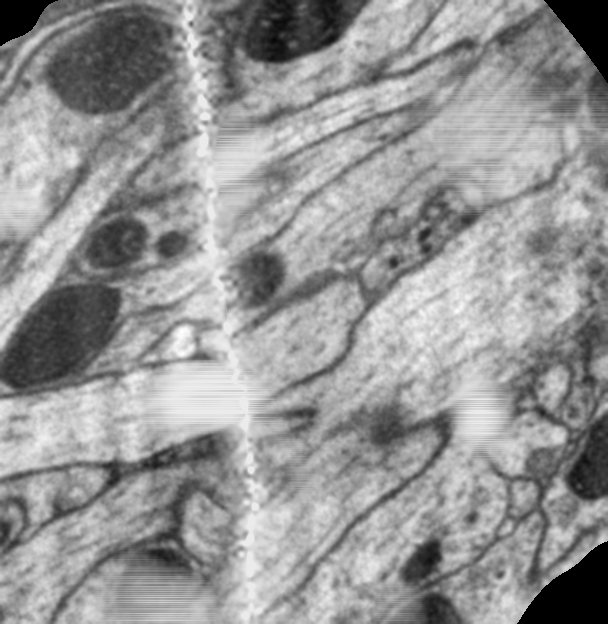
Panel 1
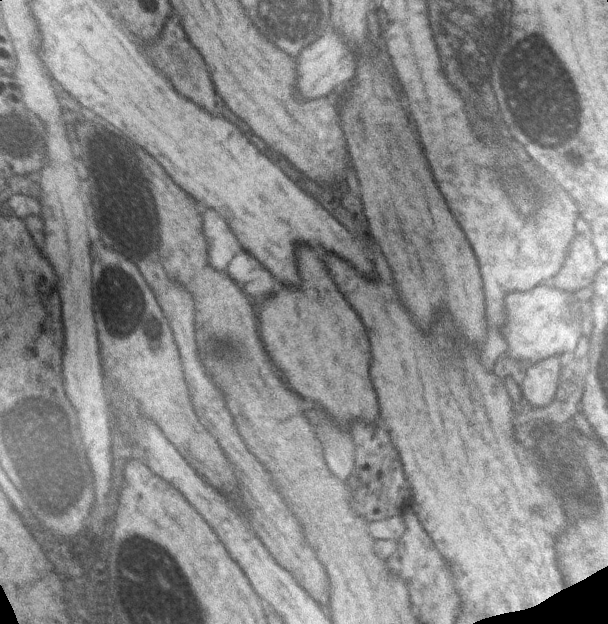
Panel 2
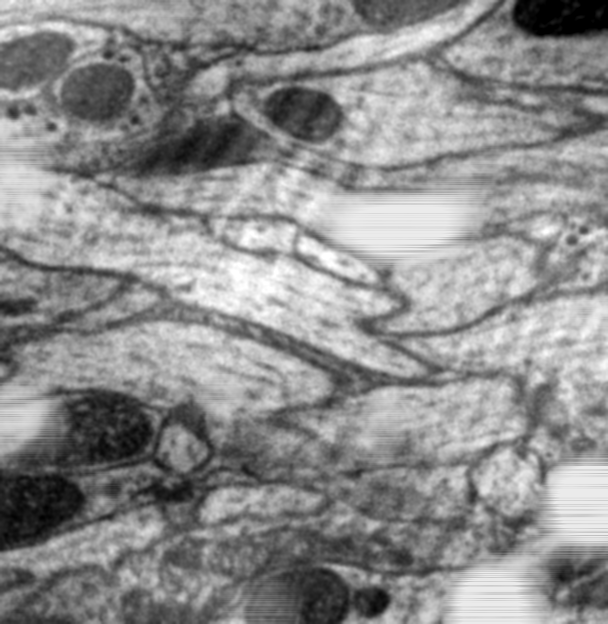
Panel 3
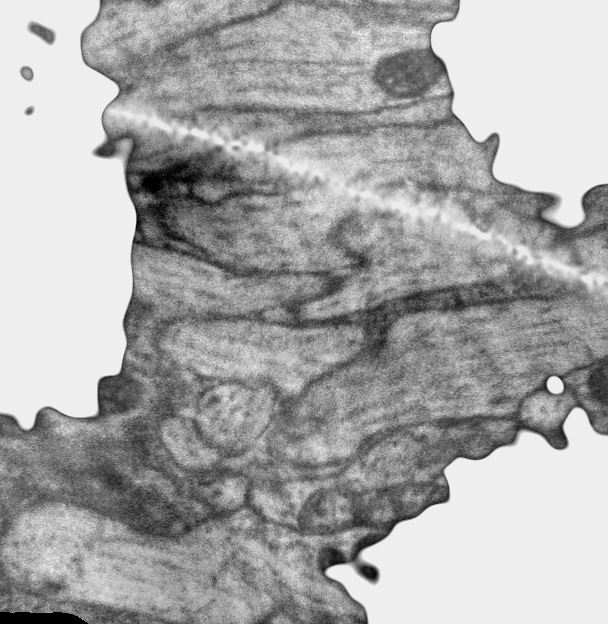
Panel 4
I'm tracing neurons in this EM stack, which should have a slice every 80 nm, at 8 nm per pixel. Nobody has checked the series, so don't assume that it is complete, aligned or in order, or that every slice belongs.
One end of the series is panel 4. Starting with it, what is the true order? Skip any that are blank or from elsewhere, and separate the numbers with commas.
4, 3, 2, 1

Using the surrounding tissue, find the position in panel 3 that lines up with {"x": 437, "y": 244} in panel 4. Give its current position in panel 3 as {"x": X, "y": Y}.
{"x": 300, "y": 291}

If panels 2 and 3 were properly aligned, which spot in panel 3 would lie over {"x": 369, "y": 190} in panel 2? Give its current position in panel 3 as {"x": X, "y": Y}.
{"x": 335, "y": 403}

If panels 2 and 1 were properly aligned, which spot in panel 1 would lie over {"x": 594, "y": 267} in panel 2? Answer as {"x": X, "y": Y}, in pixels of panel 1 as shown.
{"x": 535, "y": 502}

